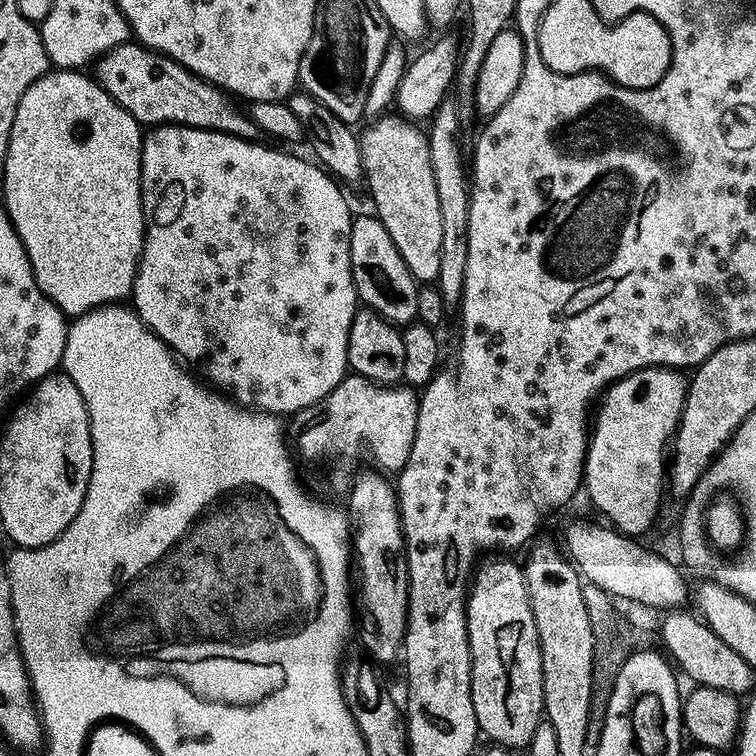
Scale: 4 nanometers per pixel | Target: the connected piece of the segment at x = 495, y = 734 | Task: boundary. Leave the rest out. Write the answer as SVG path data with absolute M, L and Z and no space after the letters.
M492 560L475 569L466 597L468 613L468 645L472 659L472 701L476 726L489 736L493 745L501 748L527 749L531 745L536 727L544 716L542 694L542 654L538 642L538 630L534 626L534 614L530 610L530 598L526 594L524 569L512 560Z

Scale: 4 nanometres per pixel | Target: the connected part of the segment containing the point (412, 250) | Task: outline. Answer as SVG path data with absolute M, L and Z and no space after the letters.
M383 114L368 124L369 128L359 133L360 153L364 163L364 180L372 191L374 214L386 226L402 262L410 270L417 282L436 282L439 278L439 254L442 250L442 213L438 202L438 191L435 186L434 169L430 162L427 135L420 132L421 125L405 118L403 115Z

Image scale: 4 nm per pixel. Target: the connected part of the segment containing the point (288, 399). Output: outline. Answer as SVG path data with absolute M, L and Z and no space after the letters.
M162 124L144 132L142 202L146 223L130 304L140 315L140 321L152 329L156 337L168 345L181 361L196 360L197 366L204 371L203 379L217 389L226 390L235 403L273 414L295 414L301 408L308 408L329 396L350 368L347 338L358 309L350 266L350 226L354 212L348 209L348 200L343 192L345 189L319 163L311 159L299 160L288 152L271 152L256 143L241 136L232 136L229 132L191 128L189 124Z

